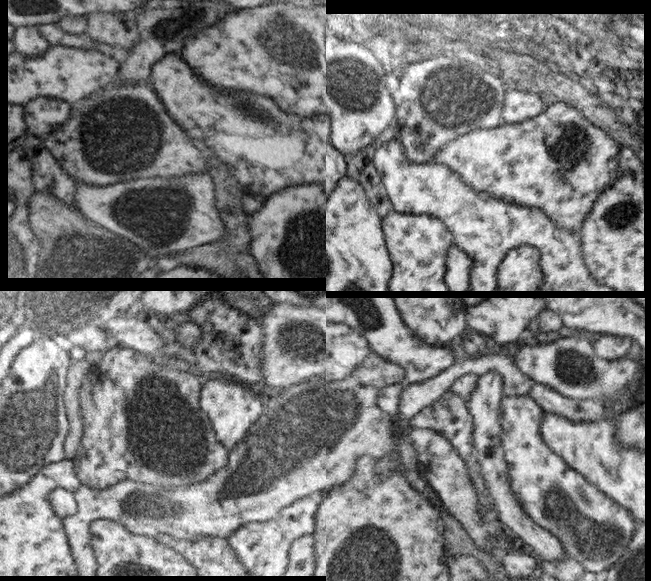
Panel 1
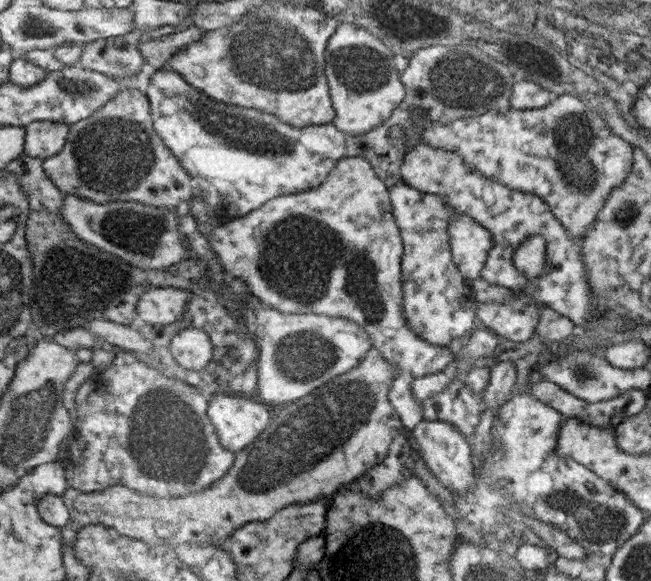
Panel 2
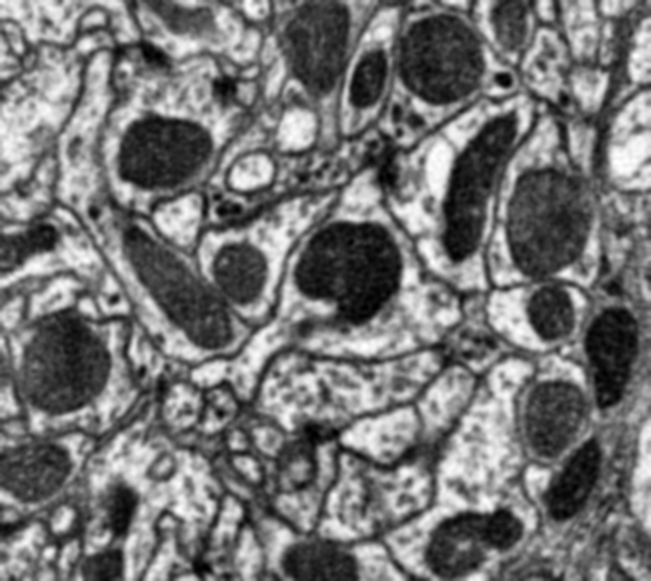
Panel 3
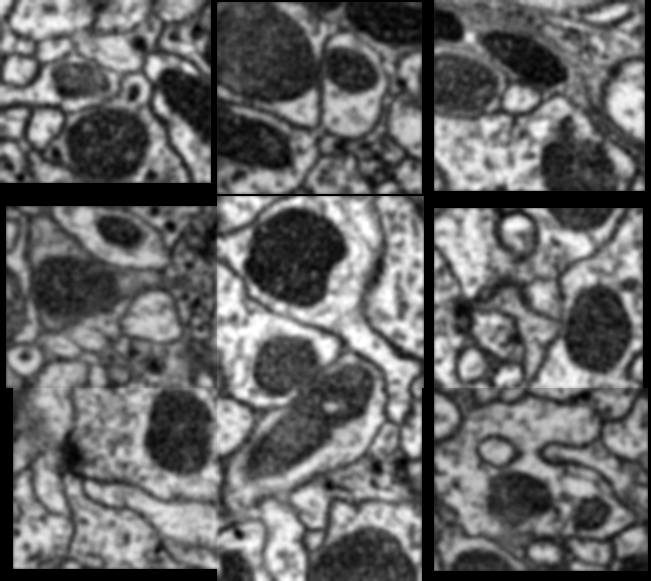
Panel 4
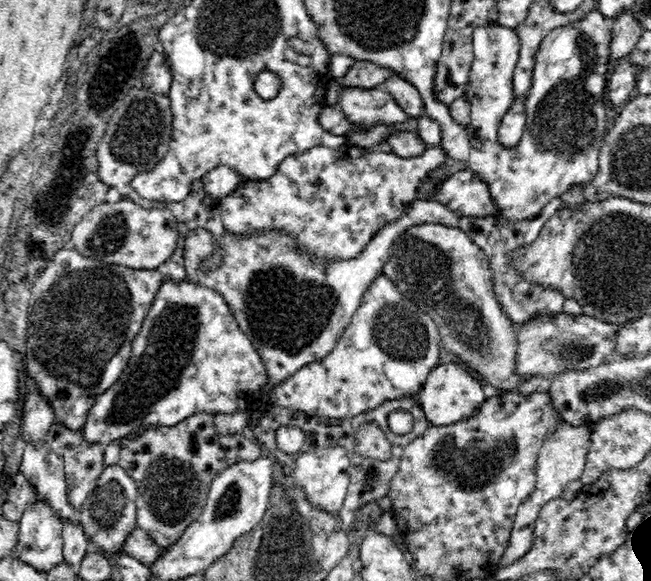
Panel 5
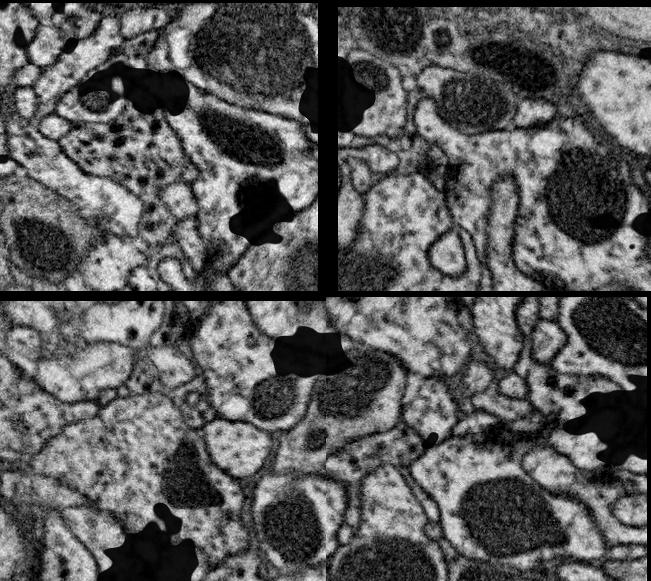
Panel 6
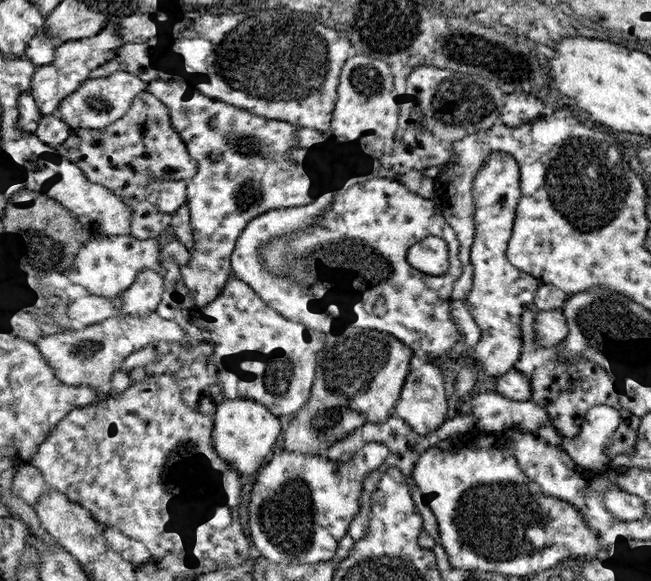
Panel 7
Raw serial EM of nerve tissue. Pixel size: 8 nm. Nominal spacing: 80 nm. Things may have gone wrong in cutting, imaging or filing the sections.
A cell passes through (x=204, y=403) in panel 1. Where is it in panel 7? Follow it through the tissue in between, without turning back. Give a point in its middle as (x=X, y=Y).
(x=243, y=432)

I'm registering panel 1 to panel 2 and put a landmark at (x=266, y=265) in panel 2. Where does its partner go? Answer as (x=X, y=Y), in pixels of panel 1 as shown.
(x=284, y=250)

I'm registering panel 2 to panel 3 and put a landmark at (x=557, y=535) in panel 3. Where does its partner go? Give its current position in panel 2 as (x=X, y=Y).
(x=585, y=80)

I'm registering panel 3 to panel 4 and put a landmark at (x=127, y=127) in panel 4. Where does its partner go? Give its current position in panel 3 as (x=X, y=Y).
(x=458, y=78)

